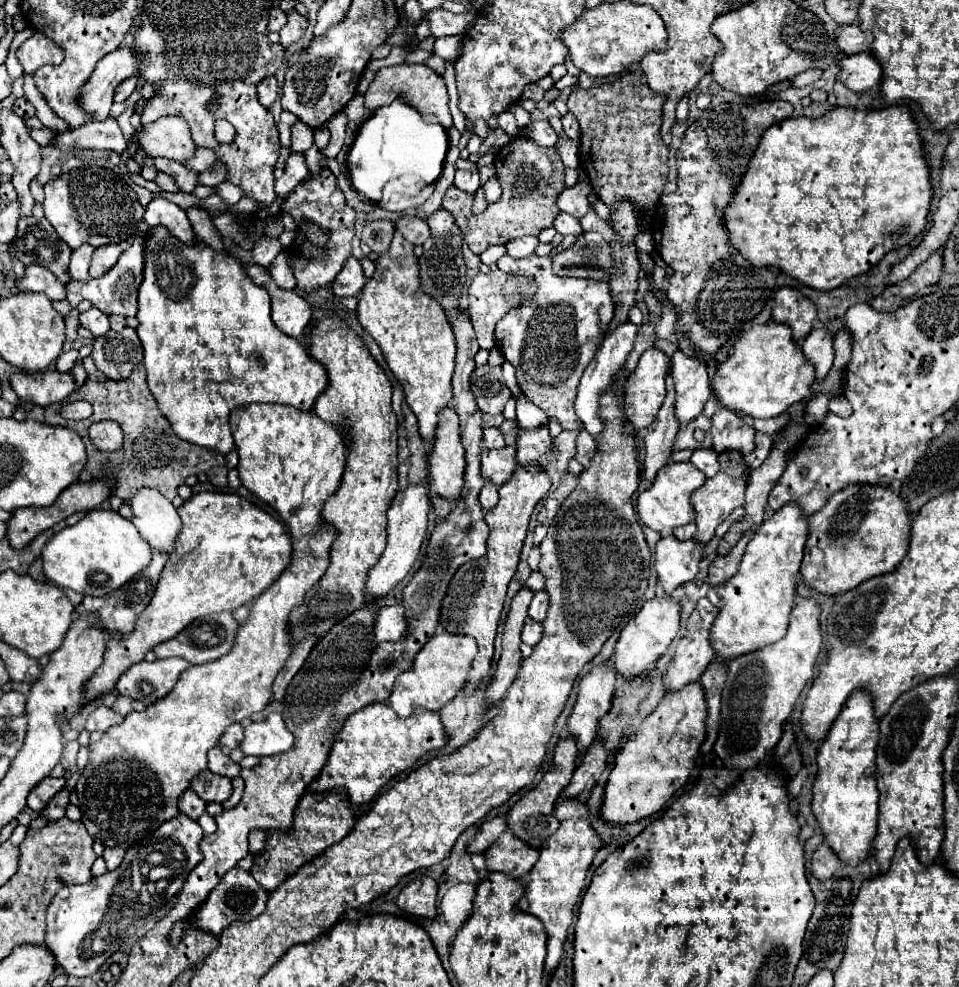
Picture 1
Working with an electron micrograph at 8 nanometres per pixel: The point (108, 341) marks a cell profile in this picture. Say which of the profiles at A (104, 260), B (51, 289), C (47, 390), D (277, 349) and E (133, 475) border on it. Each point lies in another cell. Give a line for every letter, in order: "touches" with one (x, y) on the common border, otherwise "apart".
A: apart
B: apart
C: apart
D: touches (141, 345)
E: touches (109, 377)

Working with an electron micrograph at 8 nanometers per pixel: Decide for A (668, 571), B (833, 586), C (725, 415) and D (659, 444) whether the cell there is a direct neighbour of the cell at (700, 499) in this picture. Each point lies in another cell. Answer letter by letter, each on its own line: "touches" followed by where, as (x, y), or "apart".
A: touches (699, 541)
B: apart
C: touches (732, 450)
D: apart

